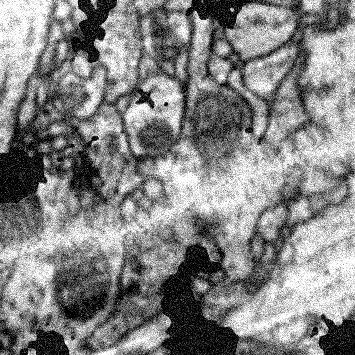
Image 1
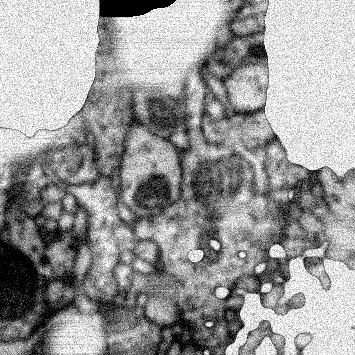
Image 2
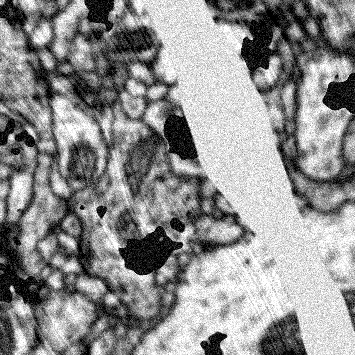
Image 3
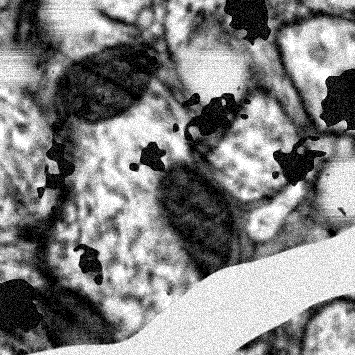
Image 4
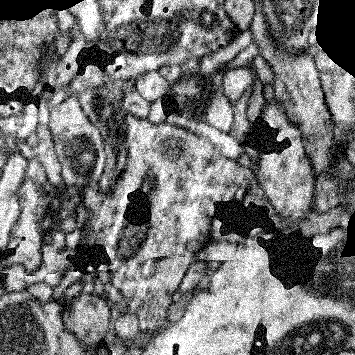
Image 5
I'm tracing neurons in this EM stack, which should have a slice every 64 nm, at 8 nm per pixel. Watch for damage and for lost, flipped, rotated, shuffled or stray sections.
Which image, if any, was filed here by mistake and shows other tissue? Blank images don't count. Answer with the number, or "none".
4

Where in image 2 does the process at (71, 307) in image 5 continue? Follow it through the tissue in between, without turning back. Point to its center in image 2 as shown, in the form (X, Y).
(131, 342)

